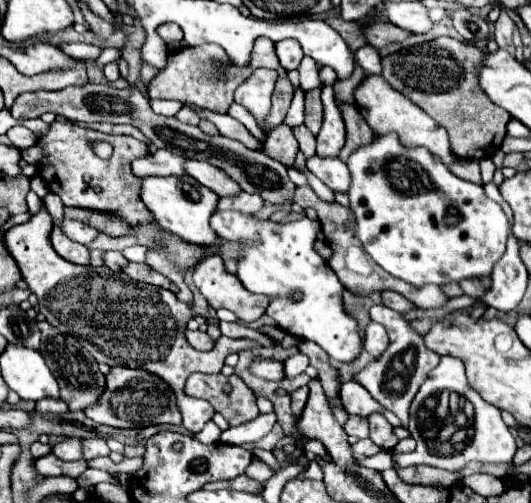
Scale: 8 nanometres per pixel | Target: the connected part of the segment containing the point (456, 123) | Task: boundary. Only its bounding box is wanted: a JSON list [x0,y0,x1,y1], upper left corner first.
[382,37,510,159]

